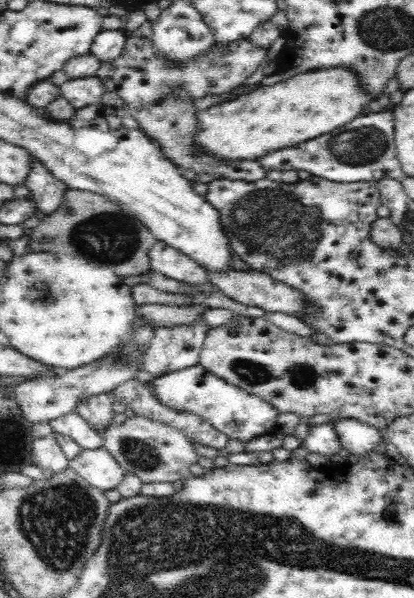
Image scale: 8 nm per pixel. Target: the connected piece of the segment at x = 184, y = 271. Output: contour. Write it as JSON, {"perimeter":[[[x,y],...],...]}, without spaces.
{"perimeter":[[[158,240],[148,252],[150,270],[182,283],[199,285],[208,283],[206,269],[179,249]]]}

